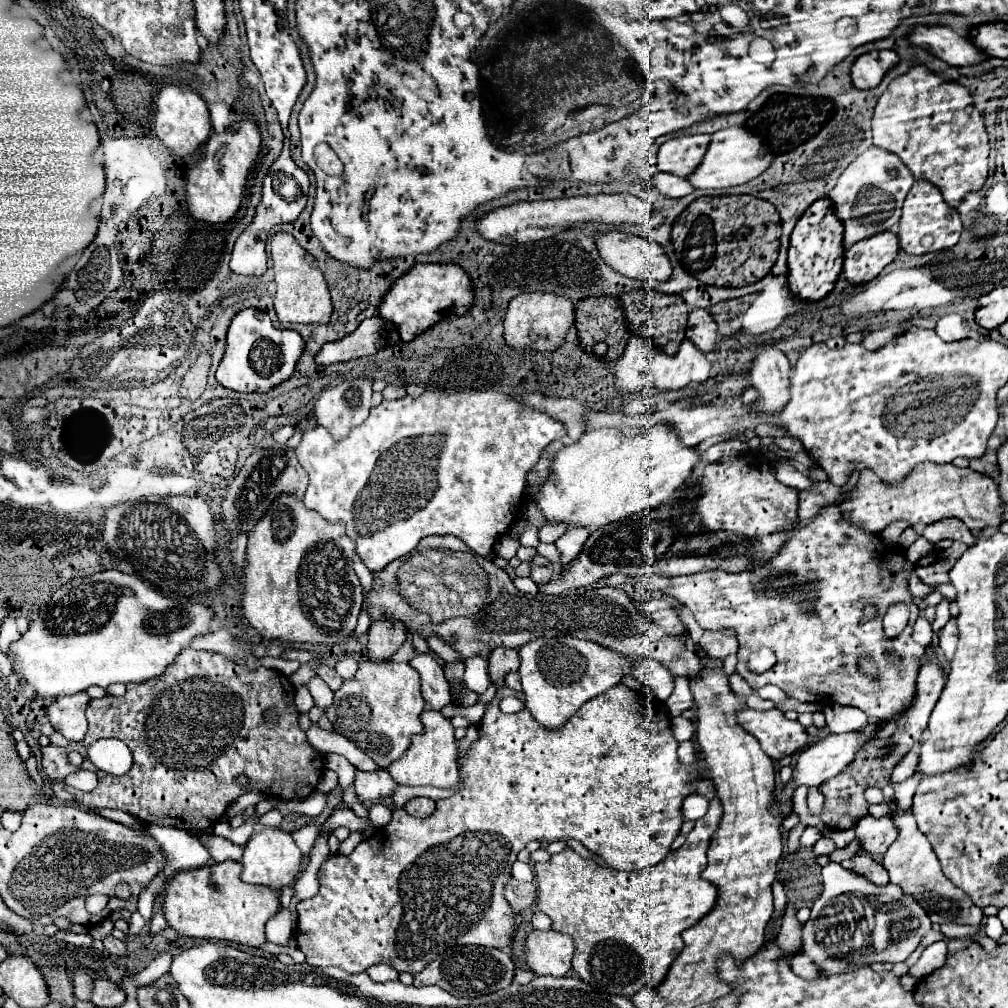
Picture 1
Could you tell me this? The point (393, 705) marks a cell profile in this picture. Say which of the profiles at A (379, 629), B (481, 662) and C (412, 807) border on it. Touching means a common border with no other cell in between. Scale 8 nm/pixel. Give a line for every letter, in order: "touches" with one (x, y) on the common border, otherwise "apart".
A: touches (375, 659)
B: apart
C: apart

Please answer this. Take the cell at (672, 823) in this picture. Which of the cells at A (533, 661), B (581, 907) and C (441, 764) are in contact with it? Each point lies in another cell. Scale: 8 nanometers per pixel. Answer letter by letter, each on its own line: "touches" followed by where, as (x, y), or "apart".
A: touches (589, 700)
B: touches (635, 870)
C: touches (459, 770)

